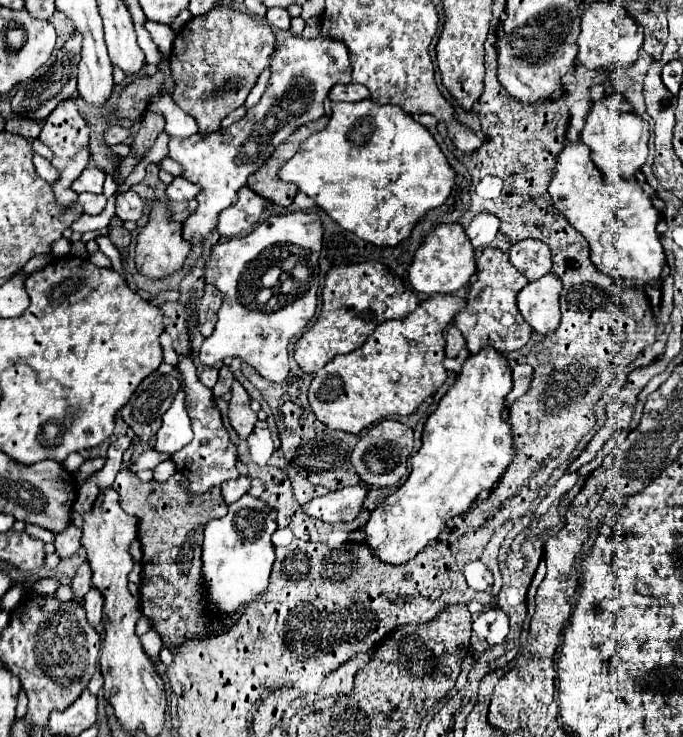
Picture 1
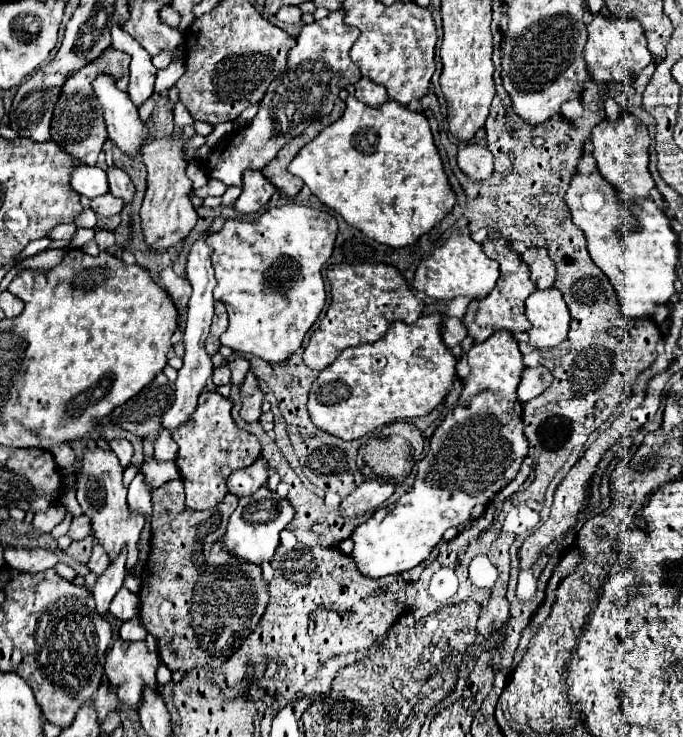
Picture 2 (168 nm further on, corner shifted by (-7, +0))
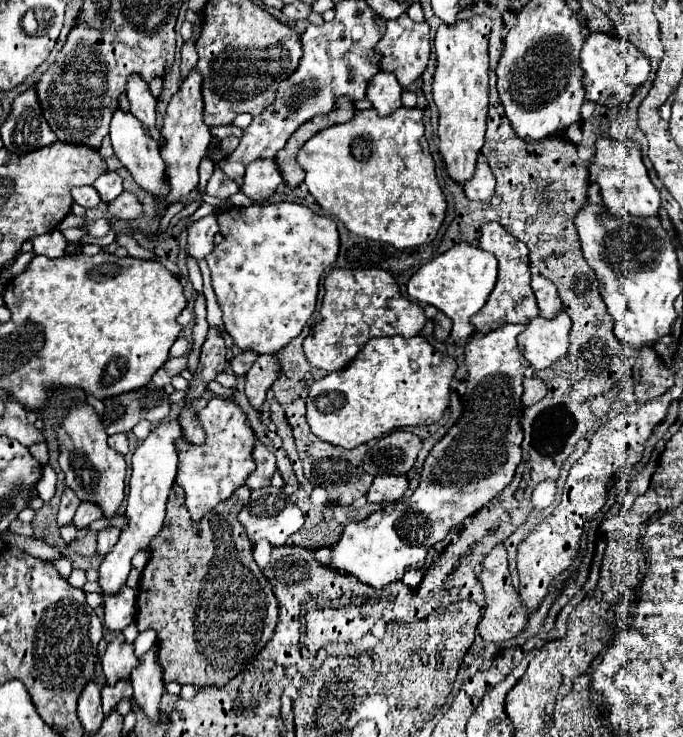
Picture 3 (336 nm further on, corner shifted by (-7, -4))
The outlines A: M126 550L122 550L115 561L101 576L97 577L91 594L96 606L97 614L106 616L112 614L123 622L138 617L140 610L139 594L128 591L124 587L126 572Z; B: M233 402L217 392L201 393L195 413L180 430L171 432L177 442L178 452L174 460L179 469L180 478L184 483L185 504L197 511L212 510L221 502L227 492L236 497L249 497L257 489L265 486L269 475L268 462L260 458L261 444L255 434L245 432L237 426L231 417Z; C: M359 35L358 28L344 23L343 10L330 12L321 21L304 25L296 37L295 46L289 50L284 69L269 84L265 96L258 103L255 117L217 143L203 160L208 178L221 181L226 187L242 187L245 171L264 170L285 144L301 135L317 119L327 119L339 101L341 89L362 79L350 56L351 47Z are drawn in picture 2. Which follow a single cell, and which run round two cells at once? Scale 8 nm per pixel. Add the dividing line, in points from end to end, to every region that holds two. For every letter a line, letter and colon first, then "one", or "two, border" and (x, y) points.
A: two, border (123, 585), (108, 603), (108, 612)
B: two, border (259, 458), (248, 466), (235, 470), (226, 479), (228, 491)
C: one

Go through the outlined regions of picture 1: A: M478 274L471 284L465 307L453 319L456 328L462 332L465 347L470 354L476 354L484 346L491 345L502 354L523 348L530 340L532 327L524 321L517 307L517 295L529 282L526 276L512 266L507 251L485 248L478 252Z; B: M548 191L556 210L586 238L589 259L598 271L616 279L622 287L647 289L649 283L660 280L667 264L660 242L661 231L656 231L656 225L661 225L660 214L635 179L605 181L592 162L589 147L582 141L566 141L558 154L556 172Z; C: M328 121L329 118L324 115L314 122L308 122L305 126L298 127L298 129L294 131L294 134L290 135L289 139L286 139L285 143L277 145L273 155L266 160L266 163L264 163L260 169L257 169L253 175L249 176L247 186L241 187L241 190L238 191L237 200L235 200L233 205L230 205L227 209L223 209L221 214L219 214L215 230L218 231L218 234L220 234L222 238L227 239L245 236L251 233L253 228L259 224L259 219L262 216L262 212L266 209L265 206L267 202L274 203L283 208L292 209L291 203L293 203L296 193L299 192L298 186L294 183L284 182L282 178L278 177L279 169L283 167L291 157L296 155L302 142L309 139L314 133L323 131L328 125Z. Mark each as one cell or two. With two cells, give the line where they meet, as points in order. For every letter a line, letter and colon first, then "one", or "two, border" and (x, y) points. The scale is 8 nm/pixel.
A: one
B: one
C: two, border (246, 186), (249, 186), (267, 201)

